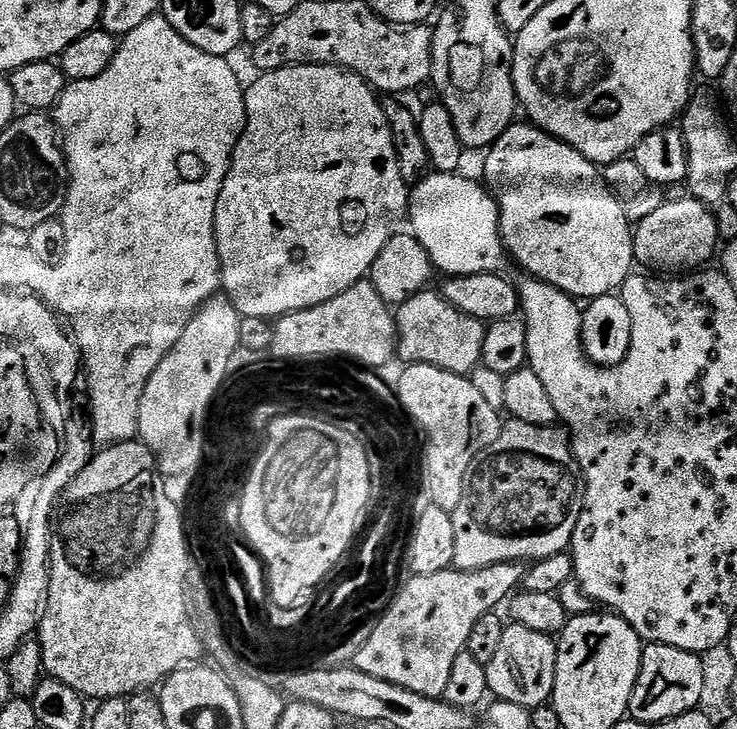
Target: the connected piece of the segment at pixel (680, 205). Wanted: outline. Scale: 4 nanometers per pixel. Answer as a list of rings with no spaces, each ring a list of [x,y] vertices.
[[[683,198],[677,204],[661,203],[650,218],[646,218],[641,224],[635,225],[632,245],[636,255],[635,263],[644,268],[649,268],[652,274],[660,274],[663,268],[669,268],[669,273],[680,274],[685,270],[700,270],[704,264],[716,252],[716,244],[720,240],[718,226],[713,209],[700,200]]]

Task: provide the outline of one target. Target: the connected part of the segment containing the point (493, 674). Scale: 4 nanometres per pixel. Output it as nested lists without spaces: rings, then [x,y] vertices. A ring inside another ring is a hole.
[[[515,622],[509,623],[502,634],[496,657],[486,665],[489,693],[496,700],[514,702],[514,706],[529,710],[549,703],[554,690],[556,645],[557,641],[545,632],[530,630]]]

